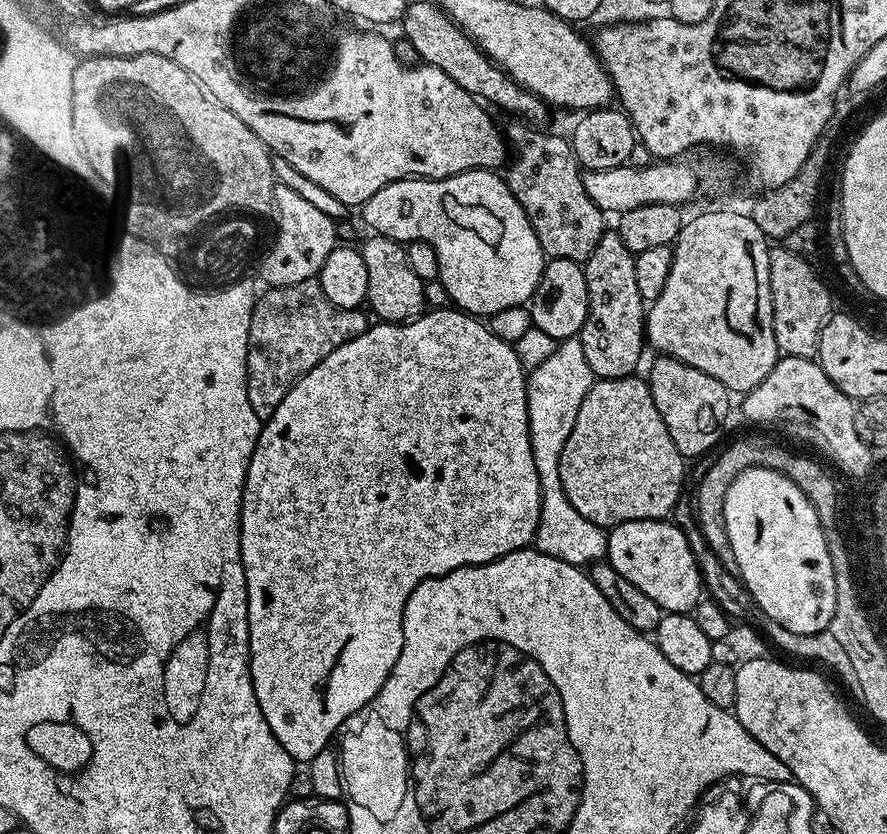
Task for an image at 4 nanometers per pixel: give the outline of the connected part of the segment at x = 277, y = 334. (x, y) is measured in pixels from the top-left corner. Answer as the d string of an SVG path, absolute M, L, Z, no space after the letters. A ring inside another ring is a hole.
M319 279L294 282L290 286L269 287L268 292L260 292L256 298L256 305L252 307L250 318L250 334L248 335L248 373L246 374L246 394L250 398L252 412L258 414L261 422L266 422L282 406L282 398L290 394L290 390L303 376L322 358L326 358L345 341L358 338L370 326L367 315L363 316L360 308L339 308L326 298L323 290L318 290Z

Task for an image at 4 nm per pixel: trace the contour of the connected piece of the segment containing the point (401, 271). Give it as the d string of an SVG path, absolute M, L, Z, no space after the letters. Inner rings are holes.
M369 235L369 240L362 244L360 253L362 262L366 262L366 282L368 283L367 307L372 307L371 315L380 322L403 322L414 320L425 311L425 281L410 270L410 262L406 262L406 247L399 240L391 240L385 236Z

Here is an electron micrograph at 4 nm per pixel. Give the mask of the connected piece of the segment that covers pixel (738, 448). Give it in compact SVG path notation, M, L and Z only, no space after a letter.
M748 436L745 440L726 444L719 449L720 457L705 470L704 477L696 488L696 520L700 523L700 532L704 535L705 542L708 543L707 551L712 556L720 552L720 516L724 513L724 495L726 490L730 490L734 478L738 478L738 474L742 474L747 468L773 468L776 472L784 473L802 489L810 503L814 500L832 500L833 488L830 480L834 476L831 471L827 472L823 468L825 465L819 459L816 461L808 456L799 456L764 436Z

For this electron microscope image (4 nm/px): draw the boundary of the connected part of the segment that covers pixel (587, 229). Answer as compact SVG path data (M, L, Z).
M524 122L512 123L516 124L506 128L506 140L512 151L506 164L506 169L508 168L506 179L510 194L518 198L518 206L522 206L545 257L554 260L572 260L576 264L583 265L584 261L590 258L590 254L594 254L594 246L598 246L598 238L602 238L606 230L606 224L604 224L606 214L594 203L590 194L586 194L582 165L577 160L571 143L565 137L563 140L552 132L539 132L536 129L539 127L529 126Z

